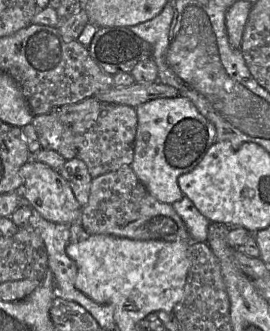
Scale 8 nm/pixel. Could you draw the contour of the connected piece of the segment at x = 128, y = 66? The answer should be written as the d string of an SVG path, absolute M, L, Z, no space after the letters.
M130 27L99 28L93 37L88 51L93 60L108 74L119 72L131 73L135 65L145 59L151 58L151 45L135 35Z

